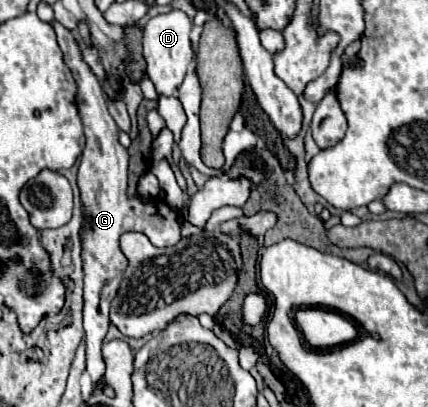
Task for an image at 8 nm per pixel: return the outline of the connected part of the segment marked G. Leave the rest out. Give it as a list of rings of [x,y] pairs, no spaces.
[[[53,24],[59,46],[63,50],[63,58],[67,68],[71,70],[77,82],[77,106],[85,126],[85,150],[79,164],[77,186],[83,202],[83,226],[81,226],[81,258],[83,258],[83,330],[85,330],[85,370],[93,380],[93,388],[97,388],[105,374],[105,362],[101,356],[103,338],[109,328],[109,304],[115,298],[119,284],[123,280],[123,272],[129,266],[129,260],[119,248],[119,236],[123,232],[141,232],[145,234],[153,246],[165,248],[175,246],[181,240],[179,214],[171,210],[167,204],[151,200],[147,204],[141,202],[139,196],[127,196],[127,162],[129,154],[117,140],[117,124],[113,122],[107,102],[101,90],[101,82],[89,70],[89,66],[81,58],[81,50],[77,46],[77,38],[71,30]]]

